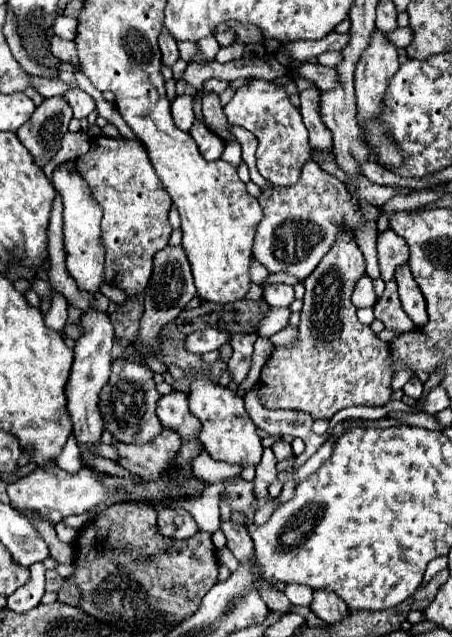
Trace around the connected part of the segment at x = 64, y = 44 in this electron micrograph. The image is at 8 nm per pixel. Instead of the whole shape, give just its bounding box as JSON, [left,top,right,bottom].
[50,36,80,70]

